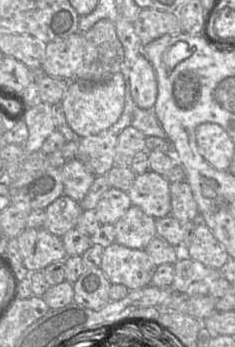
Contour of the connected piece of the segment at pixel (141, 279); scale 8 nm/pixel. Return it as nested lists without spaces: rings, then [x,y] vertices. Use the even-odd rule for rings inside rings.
[[[114,242],[103,249],[99,269],[111,284],[136,290],[151,284],[156,265],[145,249],[132,249]]]

